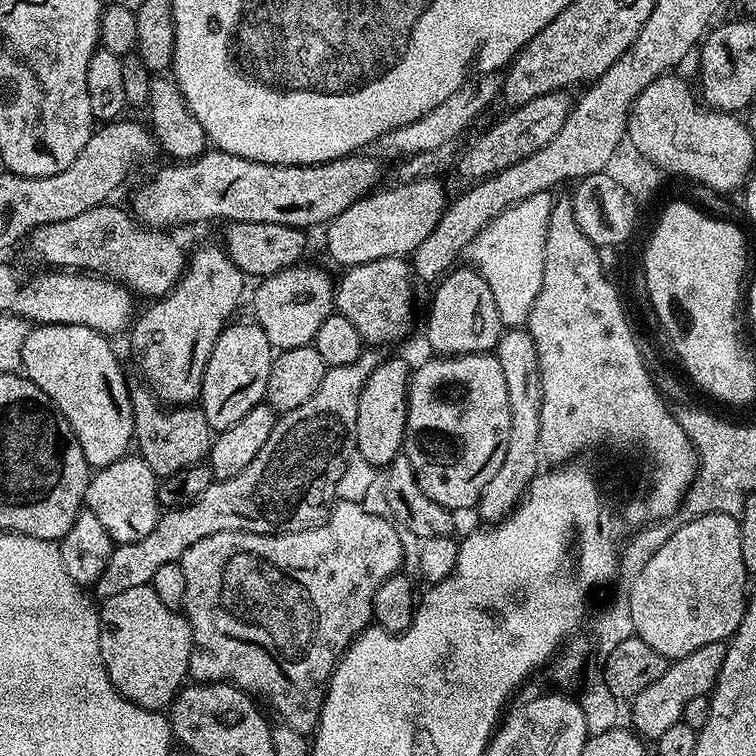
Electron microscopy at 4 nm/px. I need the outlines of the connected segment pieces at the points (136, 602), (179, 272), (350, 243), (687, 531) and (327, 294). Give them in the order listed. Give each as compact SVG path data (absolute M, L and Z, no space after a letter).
M146 584L130 586L130 590L122 590L122 594L107 597L99 605L98 611L102 662L106 662L106 674L110 674L110 682L126 700L146 710L159 712L167 709L176 699L177 692L185 687L189 679L188 663L192 653L192 627L188 624L188 617L177 609L166 606L166 602L162 602L162 598L158 598L153 588Z
M105 202L96 208L86 210L75 218L66 218L66 222L50 222L41 228L35 228L30 237L32 248L45 260L48 266L60 270L79 270L81 273L92 273L114 283L123 284L129 292L140 296L159 298L167 296L186 271L186 252L180 249L178 241L164 230L145 227L131 211L123 212L115 208L115 203Z
M429 178L396 184L392 188L381 187L342 210L342 214L326 225L329 258L341 264L341 269L347 270L378 258L411 257L412 251L430 238L430 230L438 226L450 203L450 196L444 193L442 181L440 178Z
M711 512L686 522L676 528L658 554L642 566L642 574L628 591L630 618L634 618L634 630L646 646L654 646L669 662L680 660L686 654L694 654L710 642L723 644L731 640L744 617L746 593L749 591L750 573L742 562L742 534L739 519L730 512Z
M293 266L282 269L273 276L265 276L256 288L252 308L256 311L255 323L260 325L273 350L285 352L315 341L318 326L333 315L336 302L334 280L322 272L310 268Z

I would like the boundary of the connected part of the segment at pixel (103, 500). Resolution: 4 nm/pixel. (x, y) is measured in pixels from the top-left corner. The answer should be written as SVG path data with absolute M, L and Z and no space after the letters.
M129 454L118 462L110 462L110 466L97 468L91 473L88 489L84 495L87 511L102 522L106 534L116 544L138 542L138 538L146 538L150 530L160 521L162 505L158 494L158 478L146 466L139 454Z

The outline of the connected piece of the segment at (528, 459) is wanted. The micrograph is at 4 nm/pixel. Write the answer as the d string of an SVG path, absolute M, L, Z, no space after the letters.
M523 327L509 328L501 331L500 341L496 343L494 355L498 358L498 366L502 366L502 374L506 378L506 390L510 398L510 442L506 442L506 458L502 458L502 467L480 495L478 513L481 521L495 522L512 513L520 503L528 483L534 479L542 468L540 451L540 367L538 366L538 350L534 338Z

